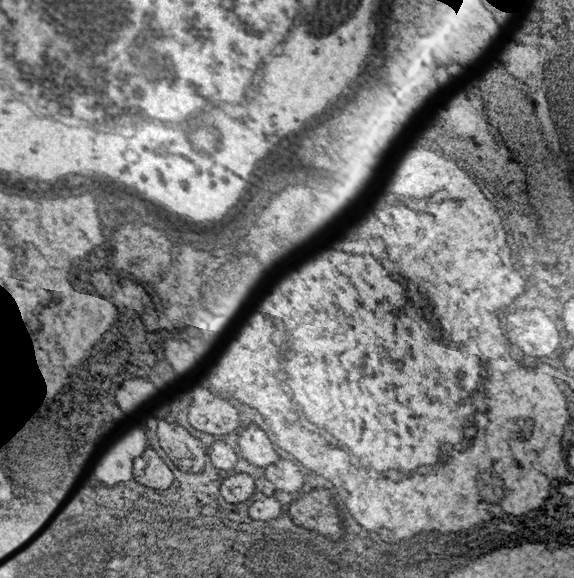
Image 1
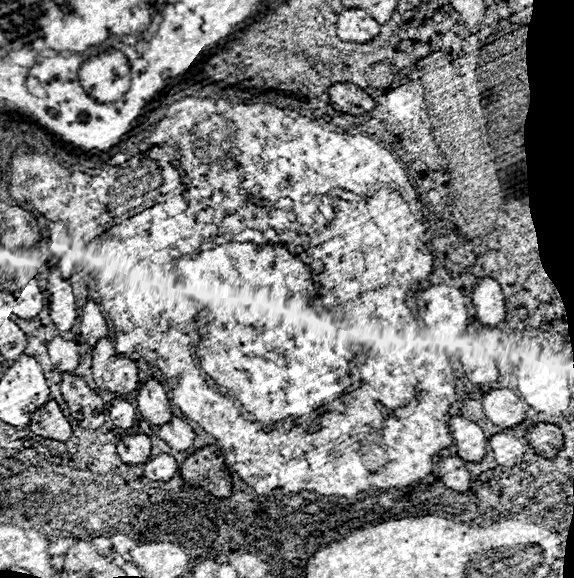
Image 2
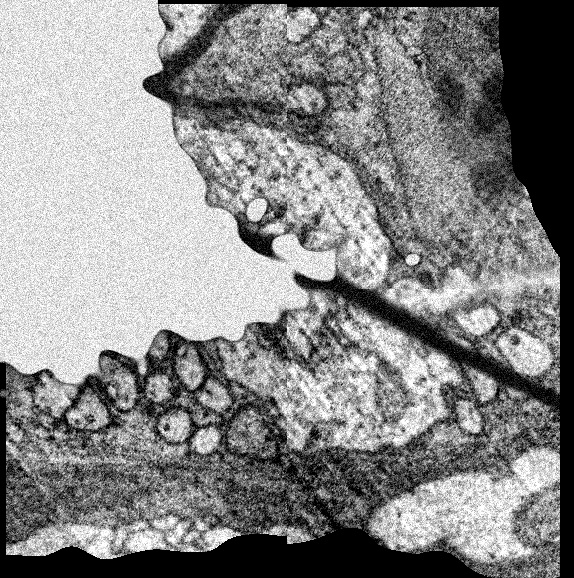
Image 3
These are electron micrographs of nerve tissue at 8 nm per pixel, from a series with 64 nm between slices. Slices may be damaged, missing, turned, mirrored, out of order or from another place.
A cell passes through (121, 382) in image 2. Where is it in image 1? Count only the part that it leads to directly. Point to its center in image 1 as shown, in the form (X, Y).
(214, 417)

